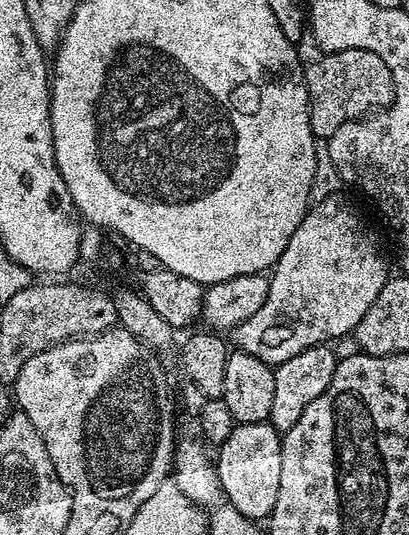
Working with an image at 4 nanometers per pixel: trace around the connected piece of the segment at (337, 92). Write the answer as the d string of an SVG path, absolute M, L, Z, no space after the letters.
M306 33L295 46L305 74L314 139L328 141L341 125L358 122L370 113L388 109L393 103L393 74L387 69L383 57L367 51L363 55L365 63L344 63L340 54L323 51L311 33Z

